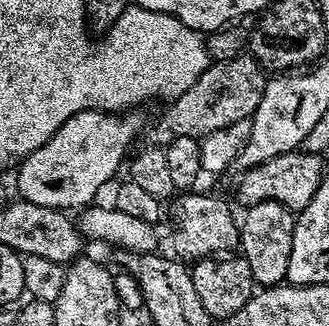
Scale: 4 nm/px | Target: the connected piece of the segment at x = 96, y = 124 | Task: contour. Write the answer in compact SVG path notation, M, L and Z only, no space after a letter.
M130 110L120 114L116 112L80 112L71 118L61 121L53 130L53 137L39 150L26 156L19 165L17 180L21 183L20 199L35 202L35 206L48 208L84 209L92 205L101 192L101 187L116 174L122 171L129 147L133 139L146 127L142 113Z

